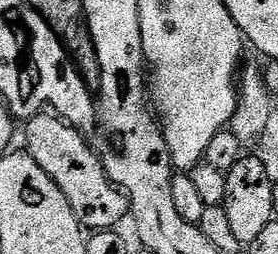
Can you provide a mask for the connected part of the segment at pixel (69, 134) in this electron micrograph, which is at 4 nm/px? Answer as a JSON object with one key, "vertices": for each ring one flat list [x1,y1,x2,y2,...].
{"vertices":[[53,113,34,115,31,119,25,120,24,127,26,127,25,154,30,155,32,161,36,161,36,165,40,165,40,169,44,169,44,173,48,173,48,177,52,177,52,181,56,181,60,193,64,193,64,197,68,197,68,205,72,205,72,213,76,213,83,228,89,229,91,232,108,231,117,228,119,226,117,223,122,218,125,220,129,216,129,199,107,177,106,170,102,168,98,156,94,154,94,150,77,129,67,125]]}

